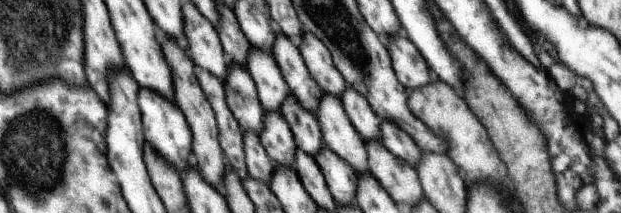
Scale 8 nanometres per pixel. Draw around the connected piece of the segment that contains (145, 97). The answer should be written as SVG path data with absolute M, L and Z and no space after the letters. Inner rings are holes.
M141 88L139 106L142 110L146 141L154 146L154 150L162 155L166 162L172 162L174 166L178 166L176 170L184 174L189 169L190 163L195 163L195 161L193 130L186 116L182 114L181 107L168 98L162 98L162 94L158 94L150 88Z

